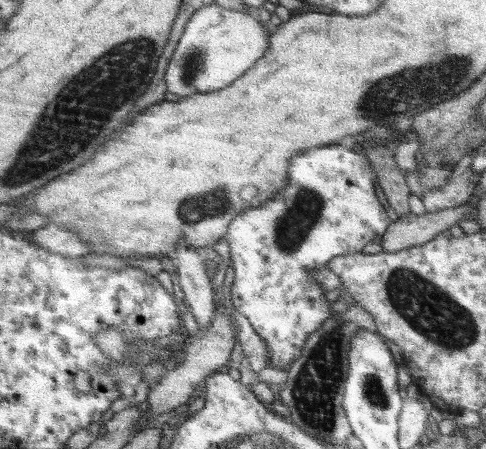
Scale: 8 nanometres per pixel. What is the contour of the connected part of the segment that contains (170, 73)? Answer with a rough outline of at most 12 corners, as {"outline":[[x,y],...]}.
{"outline":[[215,2],[169,60],[167,91],[232,84],[270,50],[278,22]]}

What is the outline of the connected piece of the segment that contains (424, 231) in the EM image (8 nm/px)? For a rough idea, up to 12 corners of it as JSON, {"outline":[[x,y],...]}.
{"outline":[[470,201],[391,221],[383,251],[424,244],[457,228]]}

